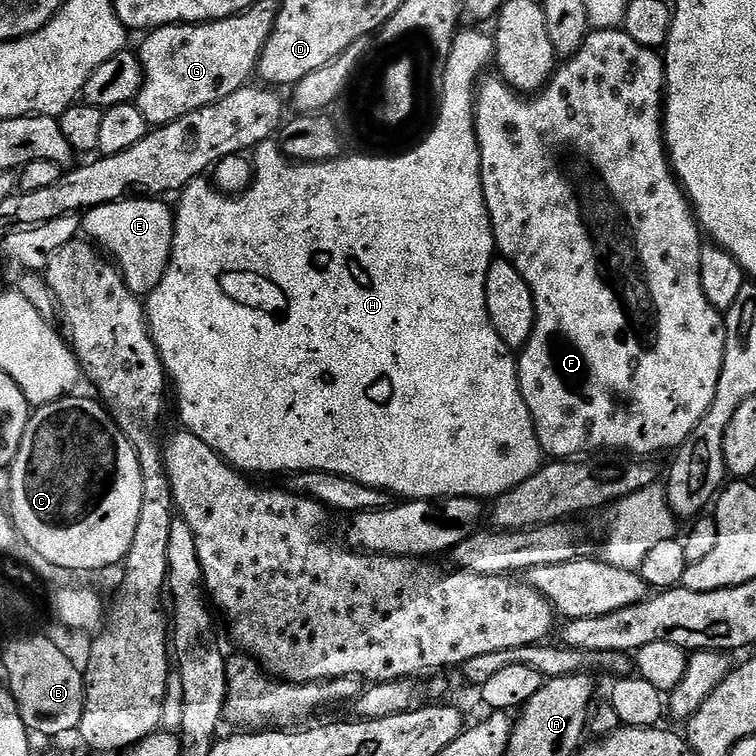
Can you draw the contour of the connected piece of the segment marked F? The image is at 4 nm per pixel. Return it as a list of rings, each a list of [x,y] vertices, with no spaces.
[[[601,28],[589,31],[578,54],[567,57],[553,72],[551,80],[531,98],[515,92],[499,78],[486,80],[479,85],[474,105],[482,194],[486,198],[497,253],[526,278],[526,286],[530,286],[534,298],[534,330],[519,349],[516,369],[522,398],[532,415],[540,447],[552,458],[576,458],[579,452],[596,452],[599,448],[633,452],[636,458],[652,458],[655,452],[671,453],[690,438],[694,426],[702,422],[706,410],[710,410],[710,402],[714,402],[718,378],[724,368],[726,330],[725,317],[714,310],[706,302],[706,294],[702,294],[702,274],[698,274],[702,229],[692,203],[672,171],[672,161],[664,146],[663,55],[657,49],[638,46],[638,42],[620,28]]]

